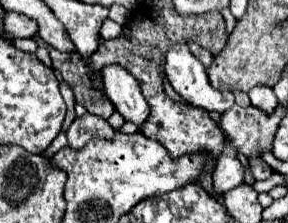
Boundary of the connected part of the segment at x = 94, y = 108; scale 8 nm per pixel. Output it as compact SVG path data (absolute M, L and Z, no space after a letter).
M49 47L53 69L61 73L61 77L69 83L69 87L75 93L75 101L83 105L89 113L107 119L113 113L113 105L101 97L91 85L91 79L87 75L87 63L81 59L79 53L61 53L53 47Z

